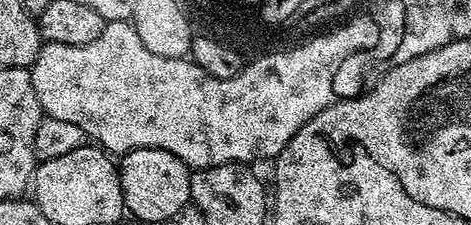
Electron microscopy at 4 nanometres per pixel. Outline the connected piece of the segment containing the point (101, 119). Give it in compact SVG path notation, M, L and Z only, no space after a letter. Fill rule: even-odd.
M353 16L349 25L342 26L337 33L328 33L325 37L316 37L313 41L308 41L305 45L300 45L297 49L290 50L289 53L269 52L267 55L248 61L240 70L238 76L231 77L230 79L218 79L217 77L210 76L206 71L202 71L197 67L196 62L191 59L183 57L166 59L162 55L154 55L154 51L146 51L146 43L142 43L142 39L138 39L138 31L131 23L128 21L110 21L105 24L102 35L98 35L98 39L94 39L94 43L86 43L86 47L66 47L66 43L41 44L38 55L30 67L30 72L41 110L49 117L62 119L65 123L75 123L77 127L82 127L85 138L98 143L99 148L107 151L109 154L123 155L131 149L165 149L174 155L178 155L178 159L185 161L193 170L214 167L215 165L253 163L252 161L264 161L267 157L268 160L275 159L284 150L286 143L290 143L292 136L303 125L310 123L310 119L314 119L314 115L318 115L324 108L332 104L334 100L332 94L334 83L338 79L336 68L348 56L359 54L360 48L354 41L358 41L358 37L360 39L364 37L362 29L366 29L366 25L362 23L358 16Z

